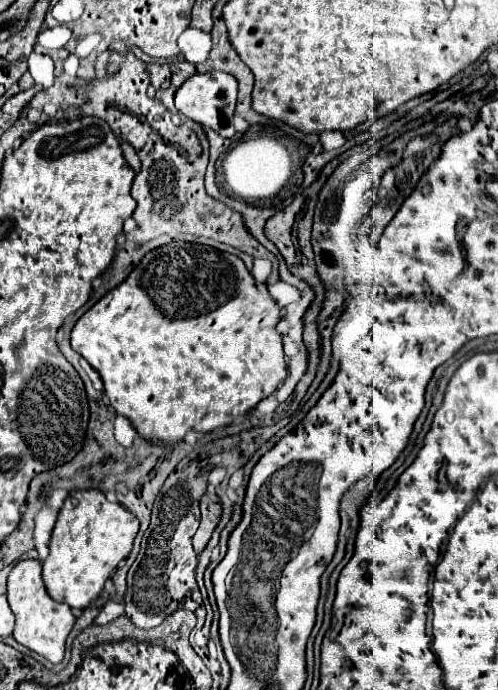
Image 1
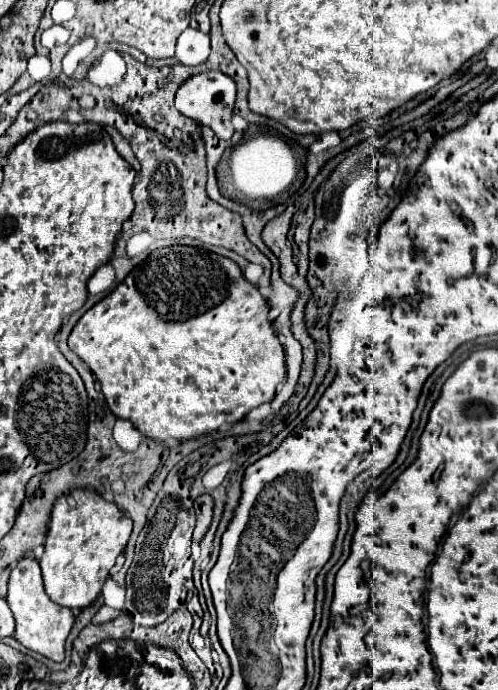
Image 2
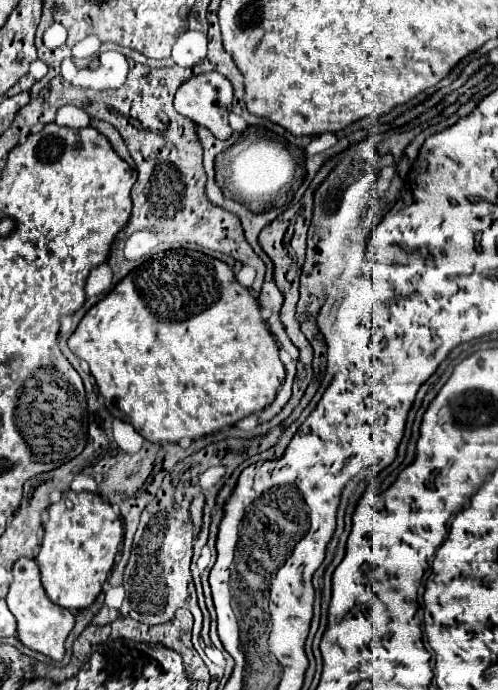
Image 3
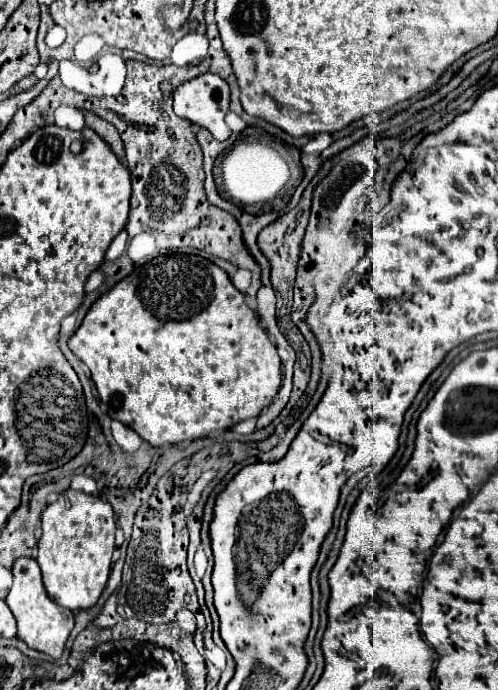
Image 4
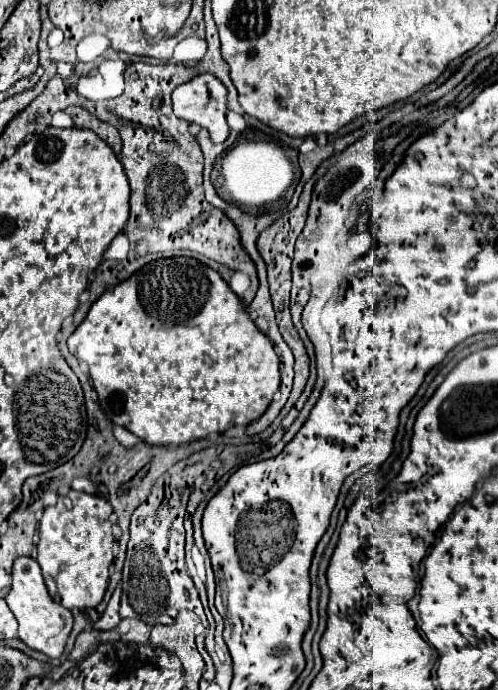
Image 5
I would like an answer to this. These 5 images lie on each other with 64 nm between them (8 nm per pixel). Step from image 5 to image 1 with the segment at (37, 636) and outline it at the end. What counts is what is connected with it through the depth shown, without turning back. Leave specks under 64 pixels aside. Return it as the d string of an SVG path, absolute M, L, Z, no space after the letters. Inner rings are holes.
M20 560L10 576L8 576L8 602L10 608L16 616L16 628L14 628L14 638L22 646L34 650L36 654L44 656L48 662L58 664L64 658L64 644L66 638L74 626L74 614L68 604L54 602L42 580L42 562L40 560Z

